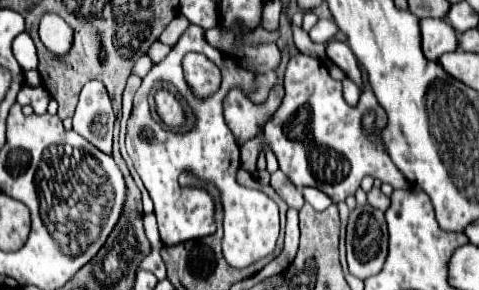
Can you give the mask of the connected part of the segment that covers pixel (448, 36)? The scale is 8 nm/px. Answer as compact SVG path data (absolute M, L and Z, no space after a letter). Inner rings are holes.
M424 19L420 21L422 51L424 57L436 61L436 57L456 51L456 31L444 19Z

